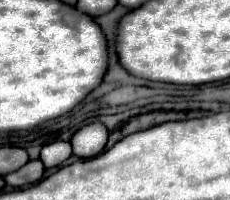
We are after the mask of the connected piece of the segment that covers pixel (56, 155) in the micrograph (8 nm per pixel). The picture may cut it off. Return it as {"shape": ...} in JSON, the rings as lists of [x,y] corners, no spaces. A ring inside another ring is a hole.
{"shape":[[[54,141],[42,149],[40,159],[50,169],[50,167],[62,165],[70,155],[72,155],[72,147],[68,141]]]}

